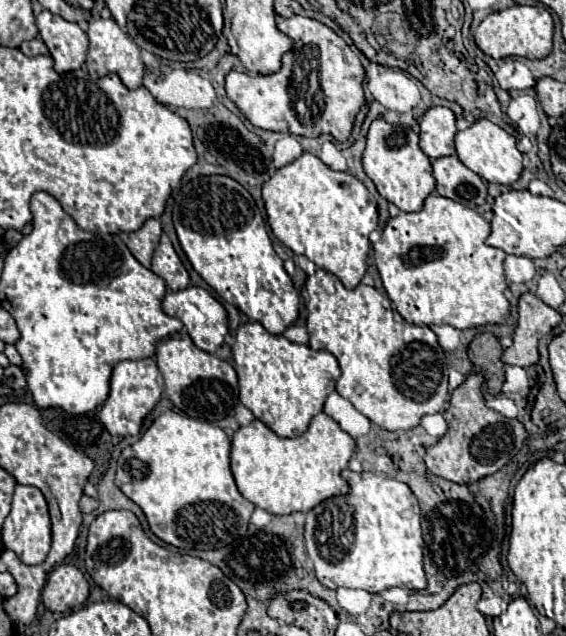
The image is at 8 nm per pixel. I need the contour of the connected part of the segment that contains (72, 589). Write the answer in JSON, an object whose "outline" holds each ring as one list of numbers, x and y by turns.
{"outline":[[57,565,43,589,43,603,57,613,75,611,85,605,89,597,89,581,73,565]]}

